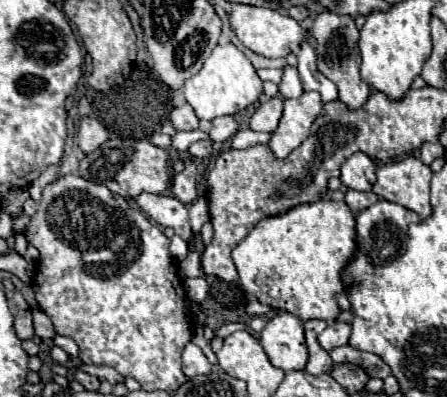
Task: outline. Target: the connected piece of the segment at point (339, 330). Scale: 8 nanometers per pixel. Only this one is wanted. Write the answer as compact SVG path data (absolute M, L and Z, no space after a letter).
M333 321L327 325L327 329L319 335L319 343L325 351L331 351L333 347L341 347L349 341L351 335L351 323L341 323Z

